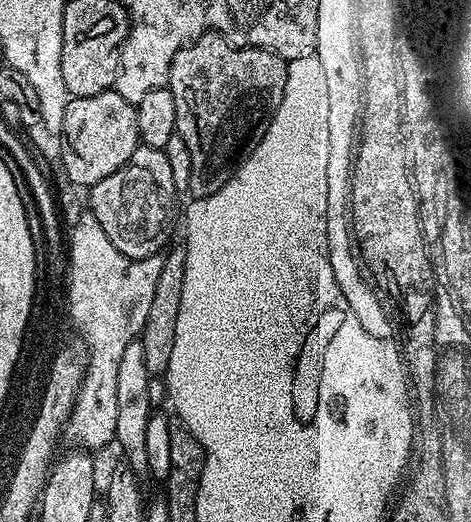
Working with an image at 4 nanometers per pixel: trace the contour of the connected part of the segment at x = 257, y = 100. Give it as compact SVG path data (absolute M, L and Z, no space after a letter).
M204 32L199 39L178 50L171 62L168 87L175 98L176 135L187 142L191 150L191 182L188 195L196 198L210 196L233 177L240 164L255 150L255 146L267 134L267 126L283 102L283 90L287 86L289 65L279 54L266 48L238 48L219 32Z

